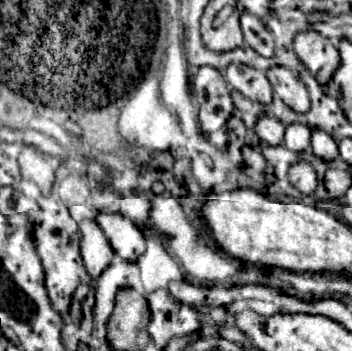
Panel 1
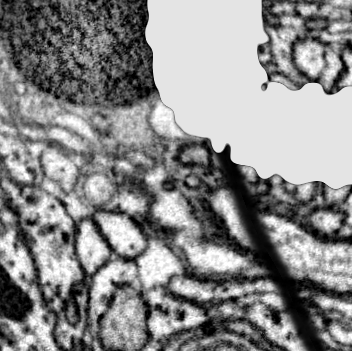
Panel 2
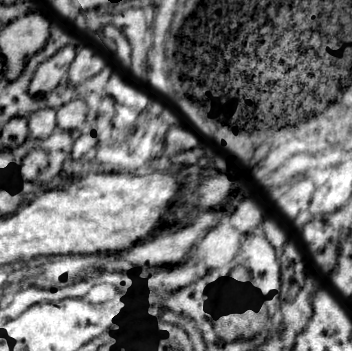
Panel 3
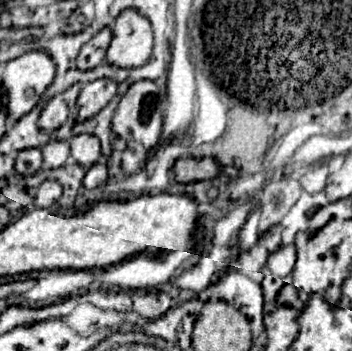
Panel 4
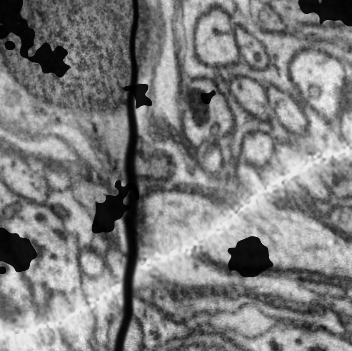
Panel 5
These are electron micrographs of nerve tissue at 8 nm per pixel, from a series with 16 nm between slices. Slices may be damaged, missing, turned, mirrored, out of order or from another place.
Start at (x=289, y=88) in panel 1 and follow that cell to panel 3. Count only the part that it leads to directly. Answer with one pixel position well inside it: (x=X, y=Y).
(x=46, y=78)

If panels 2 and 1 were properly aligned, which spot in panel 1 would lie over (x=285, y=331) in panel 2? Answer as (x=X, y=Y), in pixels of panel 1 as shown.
(x=274, y=339)

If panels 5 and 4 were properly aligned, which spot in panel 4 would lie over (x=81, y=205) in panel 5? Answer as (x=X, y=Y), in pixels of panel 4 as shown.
(x=292, y=205)

